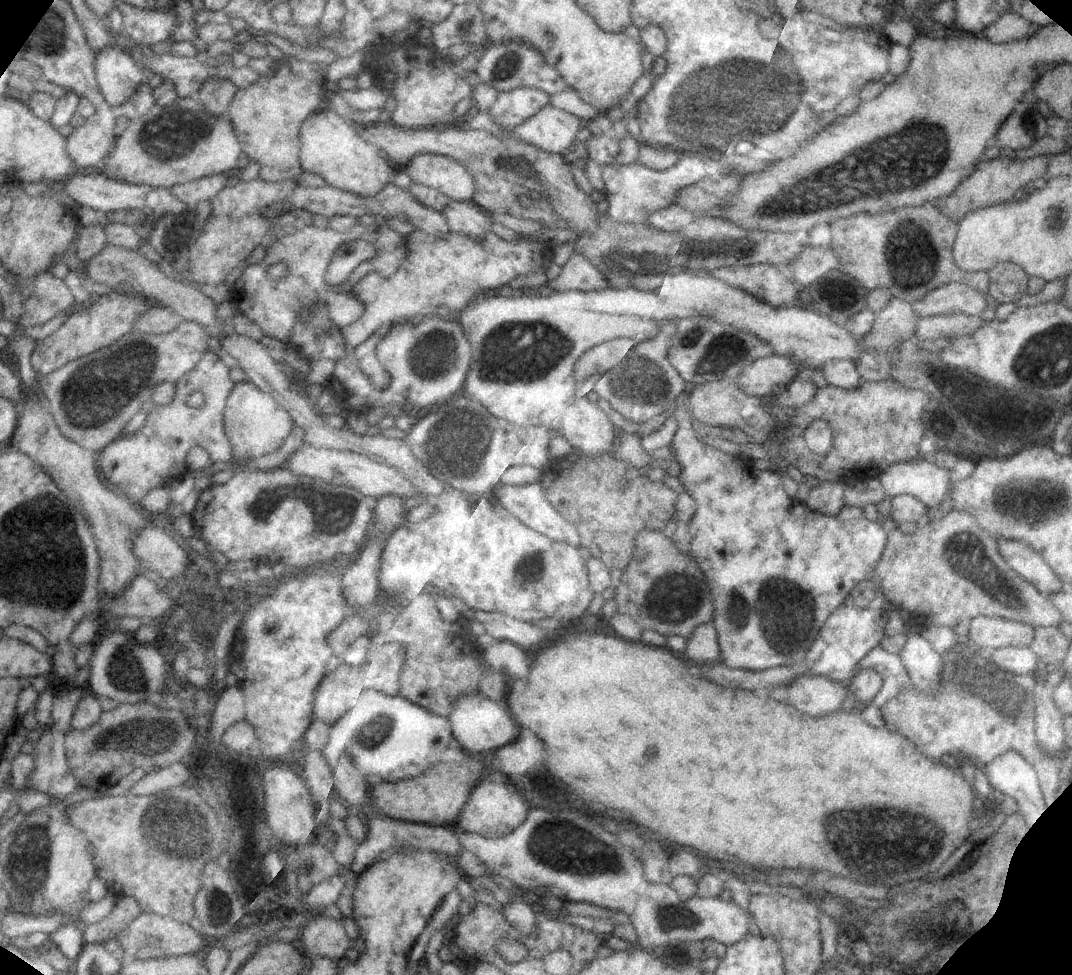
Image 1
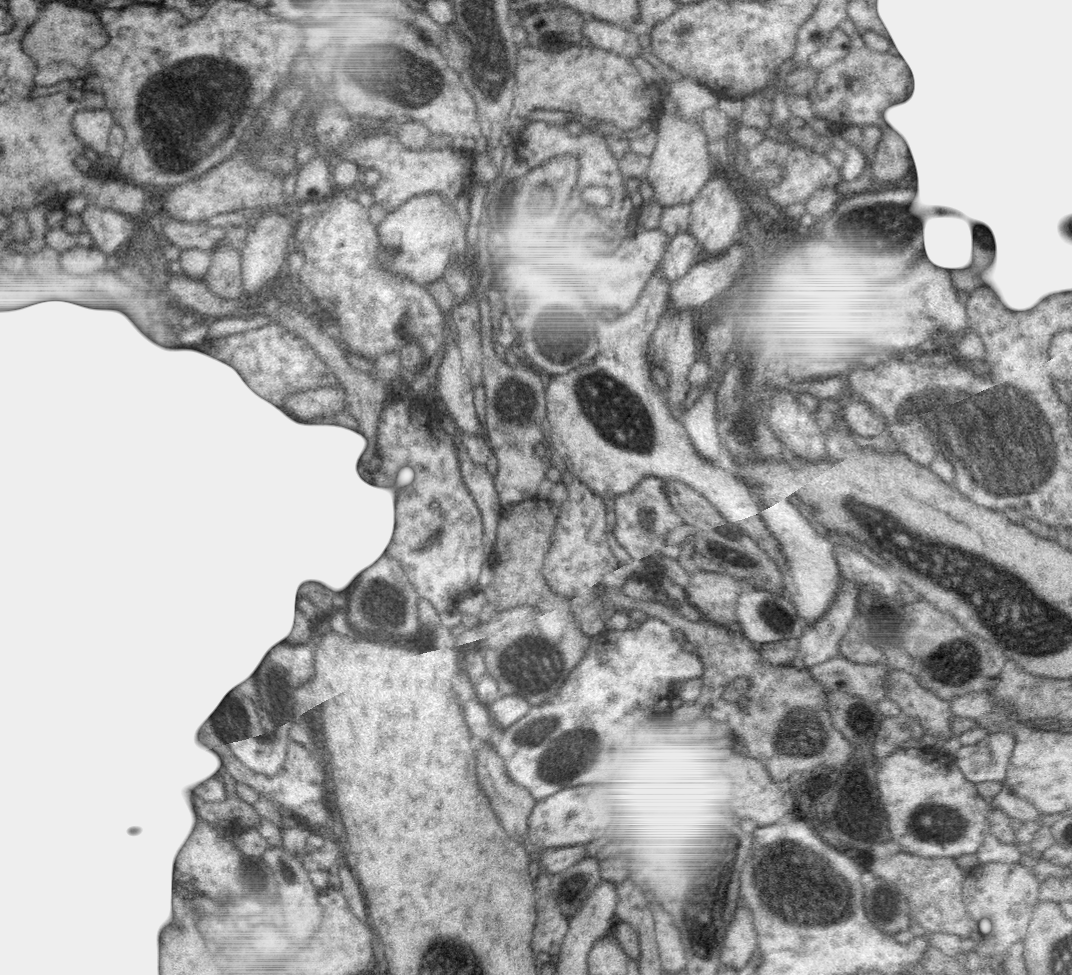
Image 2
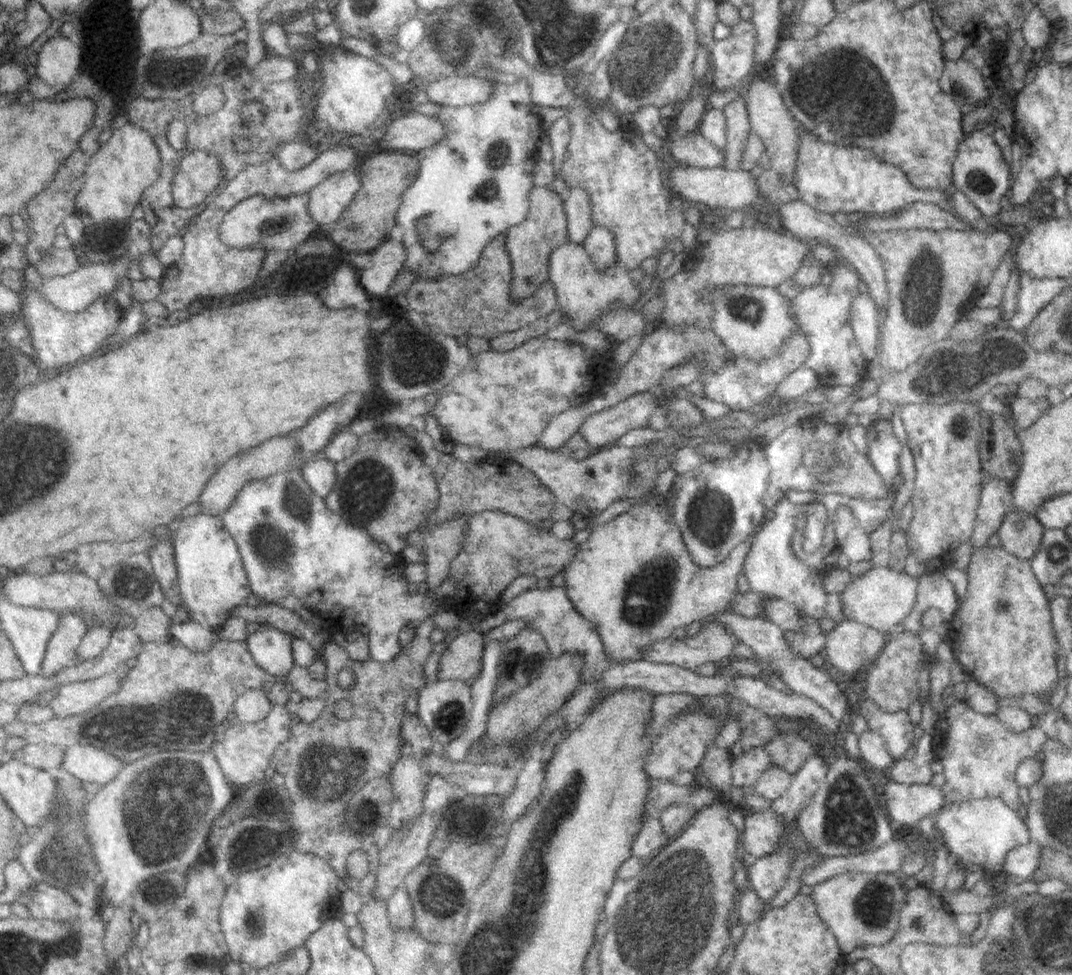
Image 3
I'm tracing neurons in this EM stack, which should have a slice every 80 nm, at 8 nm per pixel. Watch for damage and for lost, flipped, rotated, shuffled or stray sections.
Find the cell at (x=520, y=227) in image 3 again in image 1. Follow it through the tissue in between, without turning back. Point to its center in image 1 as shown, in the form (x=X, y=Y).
(x=348, y=687)

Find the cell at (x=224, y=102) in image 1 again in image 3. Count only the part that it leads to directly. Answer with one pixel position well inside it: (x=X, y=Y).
(x=1022, y=543)

